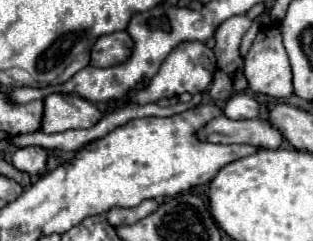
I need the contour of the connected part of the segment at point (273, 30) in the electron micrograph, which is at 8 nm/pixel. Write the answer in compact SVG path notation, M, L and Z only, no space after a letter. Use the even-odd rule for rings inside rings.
M275 25L263 27L257 33L249 53L245 55L245 77L255 93L263 93L273 99L293 95L291 65L281 33Z

